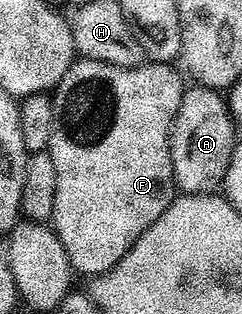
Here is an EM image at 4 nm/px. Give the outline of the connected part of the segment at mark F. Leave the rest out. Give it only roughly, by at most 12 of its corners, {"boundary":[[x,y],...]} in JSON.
{"boundary":[[77,60],[51,226],[111,272],[178,197],[169,64]]}

